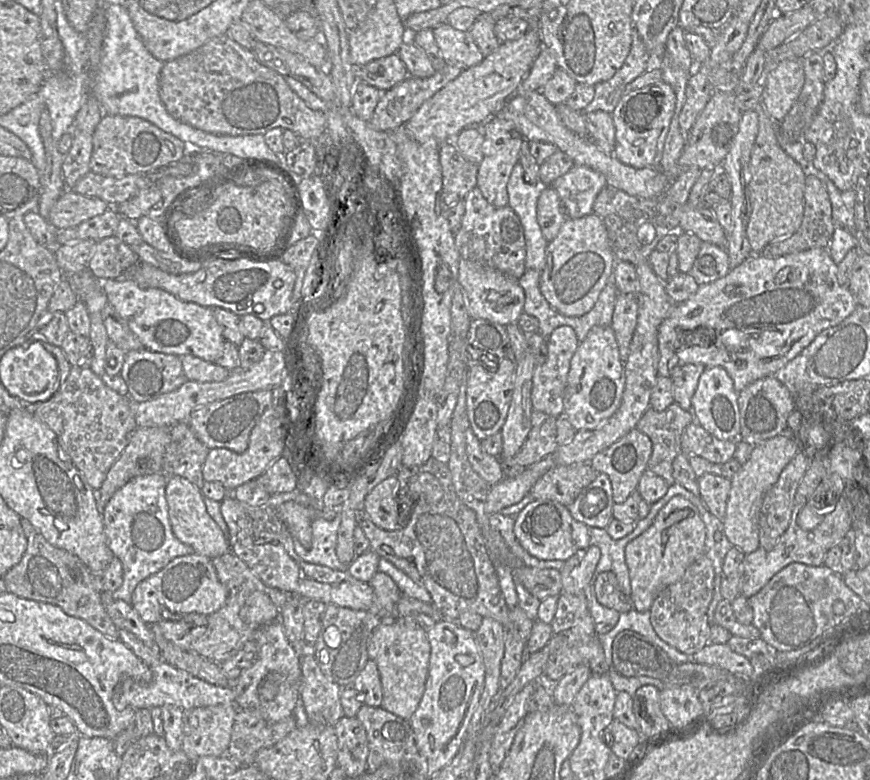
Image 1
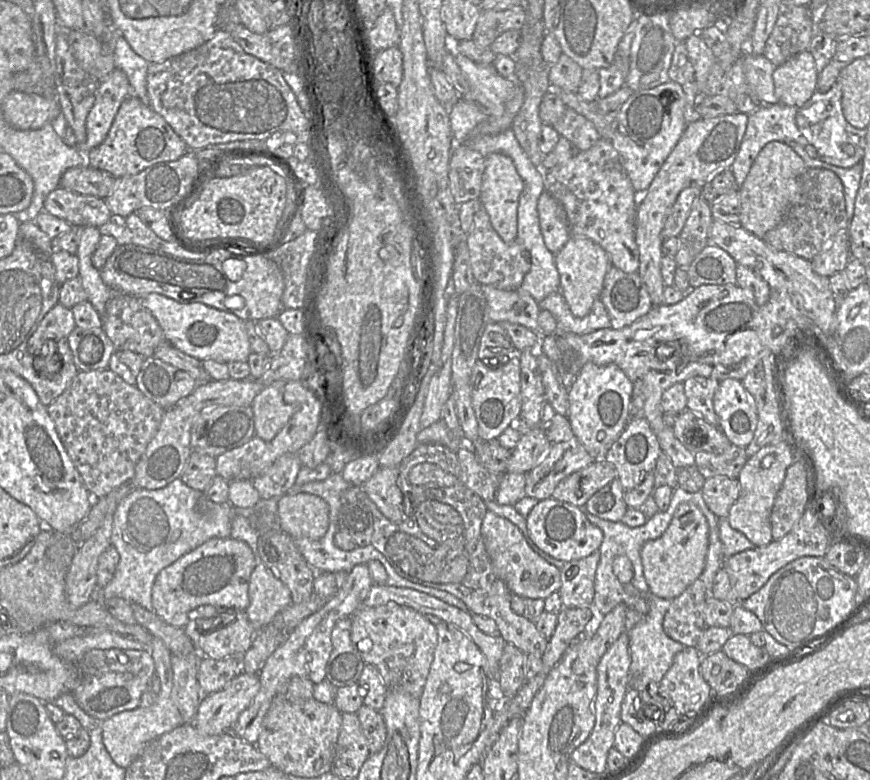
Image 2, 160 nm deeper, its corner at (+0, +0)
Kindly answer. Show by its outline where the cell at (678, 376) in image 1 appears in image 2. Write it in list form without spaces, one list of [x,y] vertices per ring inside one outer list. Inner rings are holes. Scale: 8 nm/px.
[[[694,376],[683,382],[688,410],[704,418],[711,425],[718,427],[719,421],[713,407],[713,397],[719,387],[716,379]]]

